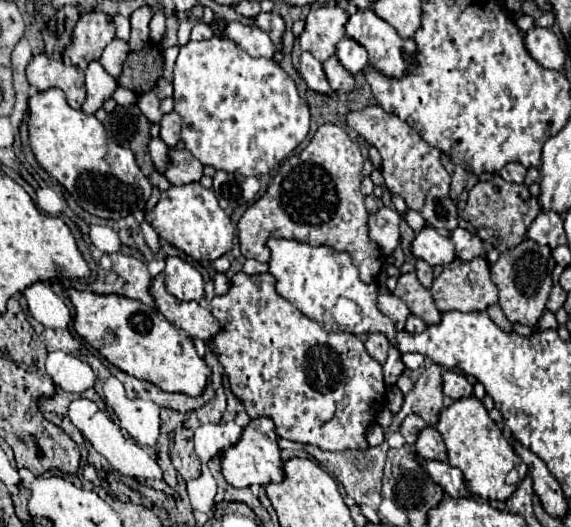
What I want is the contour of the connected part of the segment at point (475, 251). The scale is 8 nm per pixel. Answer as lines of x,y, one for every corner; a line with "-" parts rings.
457,227
455,231
451,231
451,241
455,245
457,257
463,261
471,261
475,257
485,257
483,241
463,227

